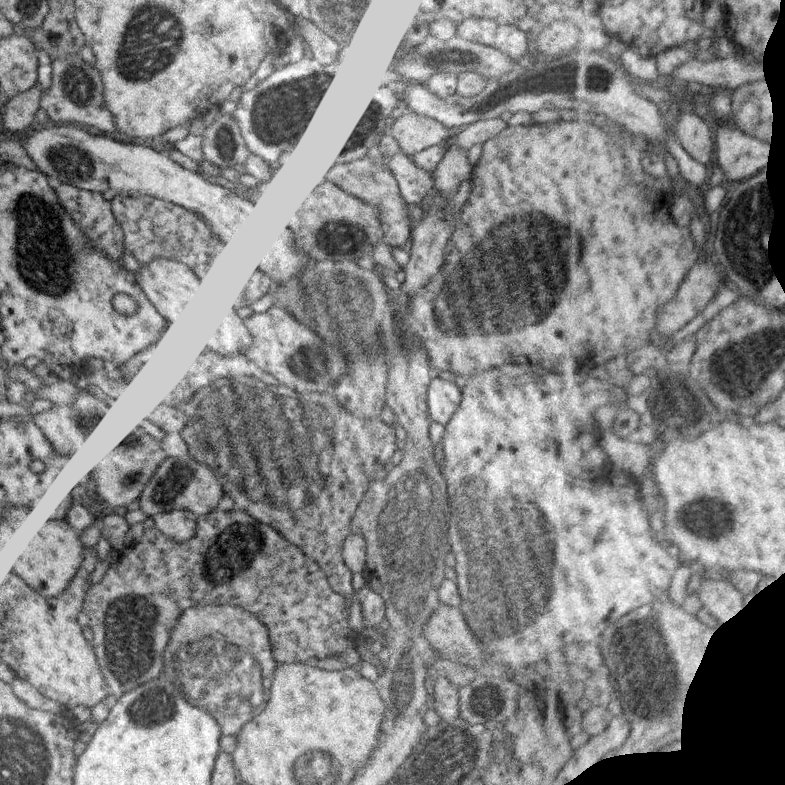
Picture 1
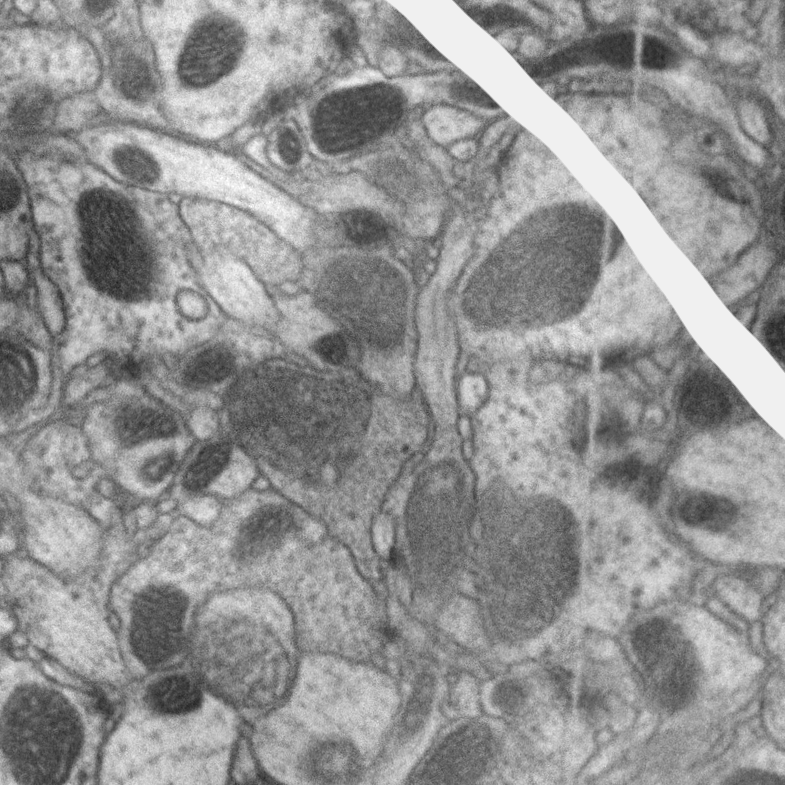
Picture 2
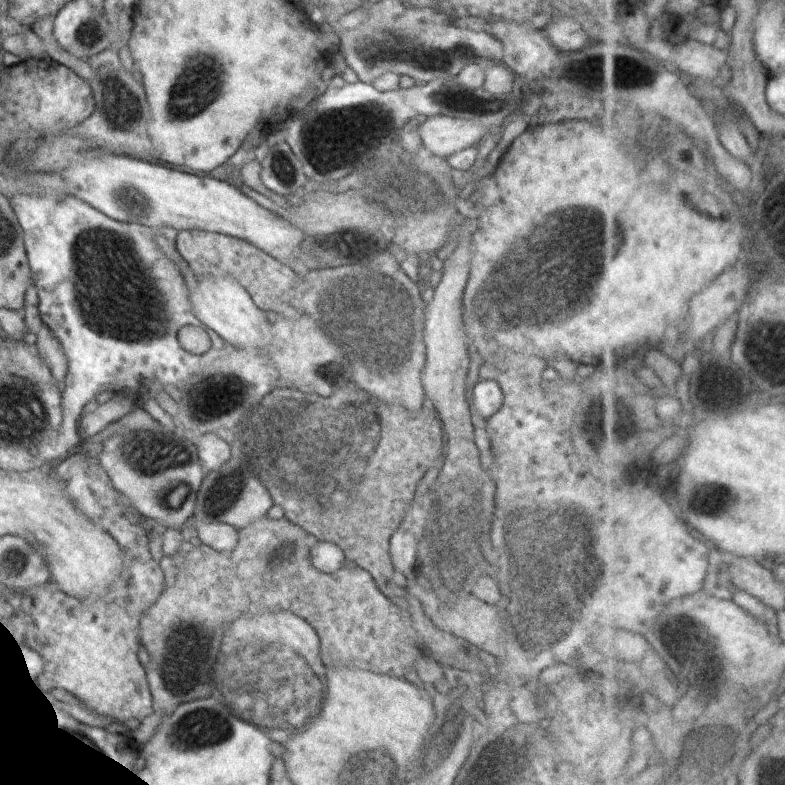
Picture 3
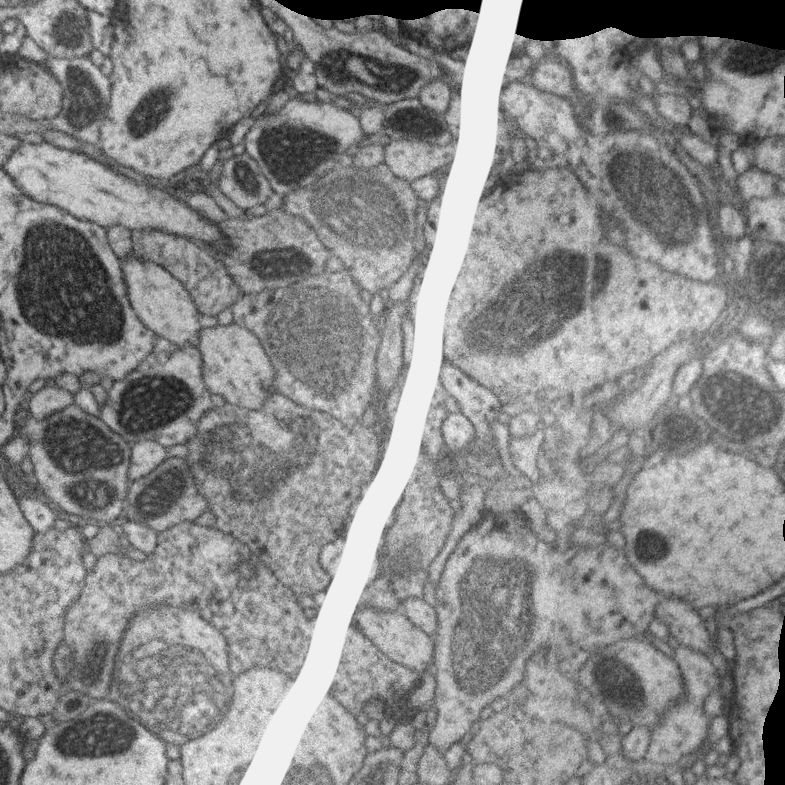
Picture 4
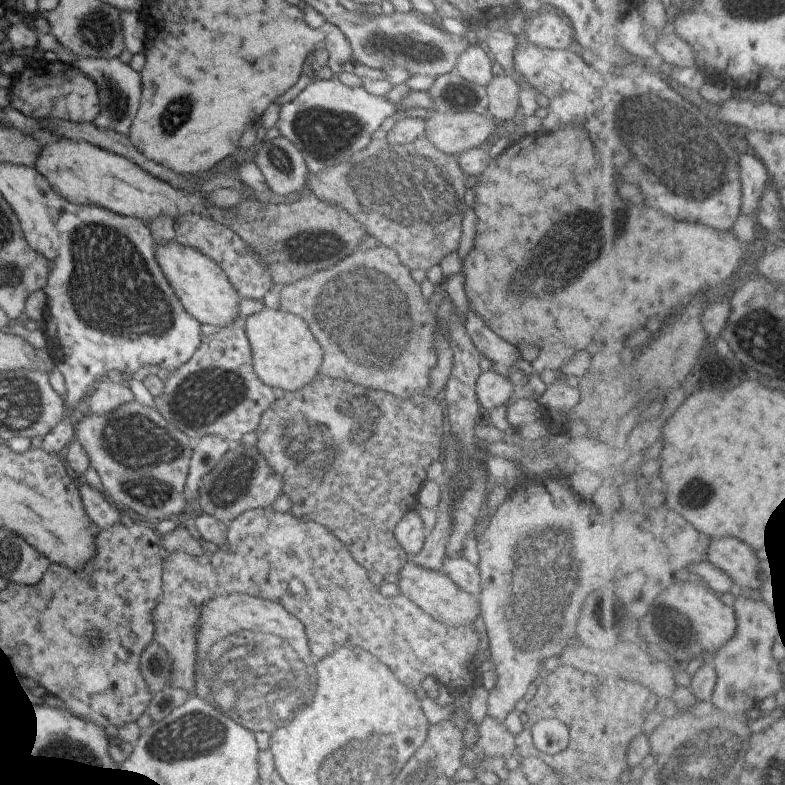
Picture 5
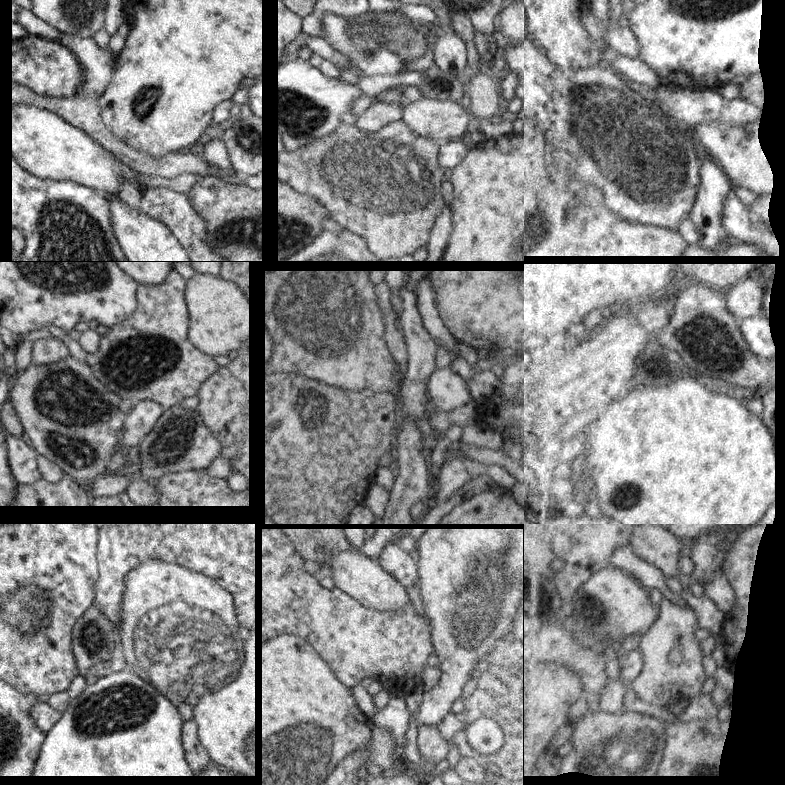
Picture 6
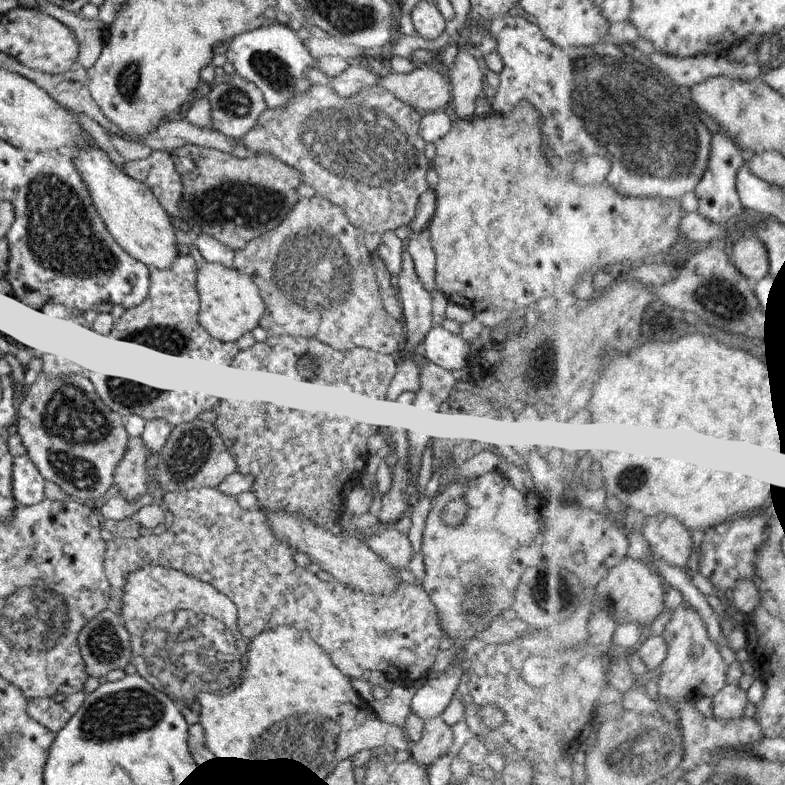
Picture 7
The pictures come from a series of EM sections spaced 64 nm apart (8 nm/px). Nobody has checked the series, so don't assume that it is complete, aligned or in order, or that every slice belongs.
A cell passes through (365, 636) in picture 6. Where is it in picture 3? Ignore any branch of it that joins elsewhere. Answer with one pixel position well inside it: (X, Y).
(270, 570)

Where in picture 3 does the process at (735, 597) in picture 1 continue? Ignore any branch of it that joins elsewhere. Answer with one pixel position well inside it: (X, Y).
(758, 579)

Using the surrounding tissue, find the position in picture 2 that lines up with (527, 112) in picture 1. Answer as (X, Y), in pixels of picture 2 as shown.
(585, 80)

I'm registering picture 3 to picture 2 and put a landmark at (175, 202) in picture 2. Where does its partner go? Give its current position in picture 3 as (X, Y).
(172, 237)

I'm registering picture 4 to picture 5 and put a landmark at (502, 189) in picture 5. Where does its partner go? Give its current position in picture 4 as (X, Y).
(486, 228)

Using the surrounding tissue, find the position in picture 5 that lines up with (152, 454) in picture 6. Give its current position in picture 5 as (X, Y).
(218, 489)

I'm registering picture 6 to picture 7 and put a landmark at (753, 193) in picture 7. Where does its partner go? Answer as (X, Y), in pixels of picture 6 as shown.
(748, 228)

